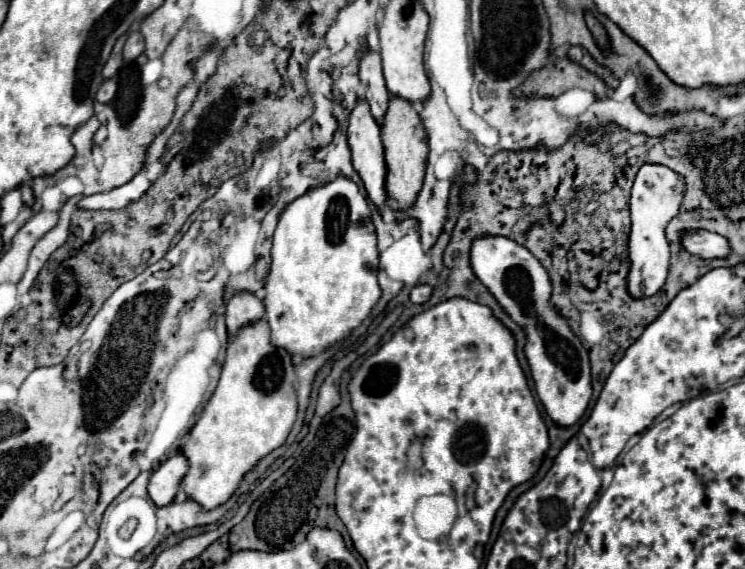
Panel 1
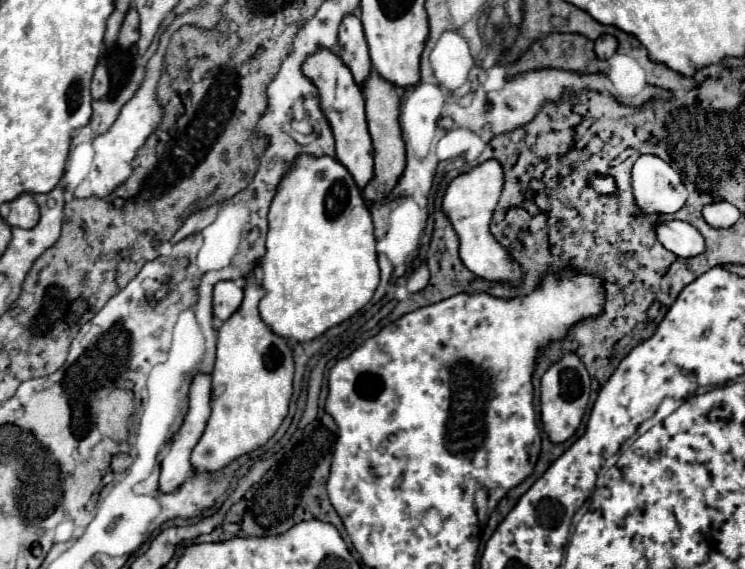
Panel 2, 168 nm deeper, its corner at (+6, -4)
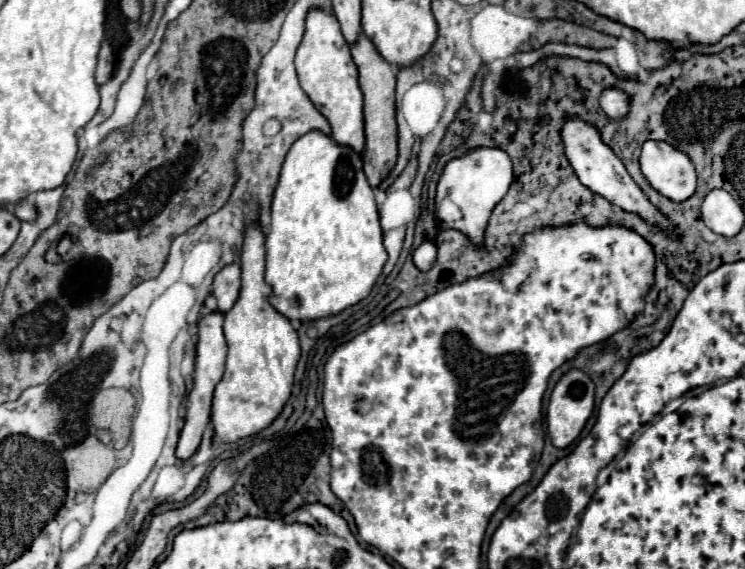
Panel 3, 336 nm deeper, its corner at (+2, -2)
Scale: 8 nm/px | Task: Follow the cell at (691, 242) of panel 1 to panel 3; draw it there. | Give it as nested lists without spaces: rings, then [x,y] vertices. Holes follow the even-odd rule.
[[[570,116],[570,120],[564,120],[564,126],[562,126],[562,142],[564,142],[566,158],[570,160],[576,176],[594,194],[604,196],[608,202],[612,202],[628,212],[640,214],[646,222],[656,224],[662,230],[668,230],[668,232],[674,230],[674,226],[668,222],[668,218],[650,204],[650,200],[644,196],[644,192],[638,188],[638,184],[626,172],[622,160],[618,160],[618,156],[614,156],[612,148],[602,142],[602,138],[598,136],[598,128],[594,128],[592,124],[586,124],[586,120],[574,120],[574,116]]]

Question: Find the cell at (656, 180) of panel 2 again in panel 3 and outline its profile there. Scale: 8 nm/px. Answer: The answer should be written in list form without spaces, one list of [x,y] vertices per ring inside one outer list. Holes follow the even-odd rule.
[[[646,140],[640,154],[640,168],[650,186],[674,202],[684,202],[696,192],[692,160],[672,144]]]

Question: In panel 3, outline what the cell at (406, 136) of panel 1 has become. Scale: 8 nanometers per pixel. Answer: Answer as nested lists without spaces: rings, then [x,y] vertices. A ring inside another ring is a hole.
[[[360,34],[358,40],[350,46],[350,52],[358,66],[358,74],[360,74],[358,82],[360,82],[362,94],[364,94],[364,136],[366,136],[366,144],[364,144],[364,152],[362,152],[364,172],[366,172],[370,186],[378,186],[388,176],[388,172],[394,168],[396,156],[398,156],[396,108],[394,108],[396,74],[394,74],[392,66],[386,60],[382,60],[382,56],[374,48],[374,44],[370,44],[370,38],[366,38],[364,34]]]

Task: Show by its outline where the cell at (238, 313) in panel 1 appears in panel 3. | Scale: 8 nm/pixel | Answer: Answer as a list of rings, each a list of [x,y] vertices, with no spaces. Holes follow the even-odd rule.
[[[226,264],[212,282],[212,294],[218,300],[218,310],[228,312],[240,294],[240,264]]]

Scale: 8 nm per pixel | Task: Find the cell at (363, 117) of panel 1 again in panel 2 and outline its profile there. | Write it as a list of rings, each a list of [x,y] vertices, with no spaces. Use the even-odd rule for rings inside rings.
[[[320,48],[316,54],[312,54],[304,62],[302,70],[320,90],[320,104],[328,122],[332,124],[336,140],[336,158],[350,170],[352,178],[362,190],[366,182],[370,182],[370,178],[374,176],[374,148],[370,146],[370,132],[366,130],[366,114],[364,114],[366,100],[362,98],[362,88],[354,82],[350,70],[342,64],[342,60],[326,48]]]

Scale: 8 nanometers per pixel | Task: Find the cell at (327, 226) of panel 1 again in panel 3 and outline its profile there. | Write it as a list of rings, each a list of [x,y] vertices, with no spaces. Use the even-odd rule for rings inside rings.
[[[318,130],[300,136],[290,146],[282,164],[272,198],[270,232],[266,236],[266,282],[274,288],[270,298],[274,308],[286,318],[298,318],[302,322],[338,314],[370,294],[386,258],[374,190],[364,176],[362,156],[350,146],[336,144]]]

